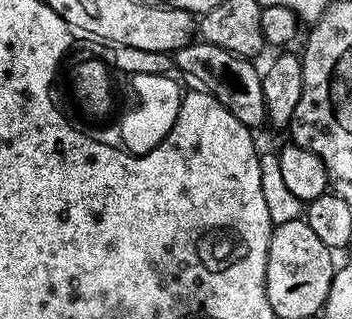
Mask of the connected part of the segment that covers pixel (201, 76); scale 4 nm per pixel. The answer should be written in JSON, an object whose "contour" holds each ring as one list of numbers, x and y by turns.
{"contour":[[205,42,185,44,173,53,172,64,186,76,195,80,195,85,209,91,245,128,258,130,267,123,264,90,262,89,261,71,254,69,253,59,237,56,228,50,220,50,220,46,212,46]]}

